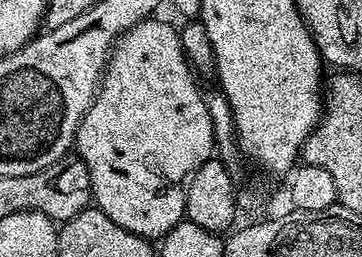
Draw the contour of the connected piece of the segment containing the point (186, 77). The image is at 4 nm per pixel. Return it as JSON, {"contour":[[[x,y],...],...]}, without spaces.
{"contour":[[[149,17],[142,20],[141,23],[134,25],[129,31],[125,31],[116,40],[109,54],[96,97],[78,125],[74,144],[75,154],[80,156],[81,161],[86,165],[86,169],[90,173],[92,197],[98,210],[106,213],[106,217],[110,217],[110,221],[114,221],[114,225],[122,225],[122,229],[126,229],[135,235],[141,235],[143,239],[149,241],[163,239],[166,233],[170,233],[170,229],[174,229],[174,225],[178,225],[185,218],[185,180],[191,177],[207,159],[213,158],[214,144],[216,142],[216,134],[210,125],[210,113],[206,109],[206,101],[204,100],[205,92],[200,91],[199,85],[196,84],[195,77],[197,78],[197,76],[194,74],[192,64],[188,62],[188,58],[184,55],[180,32],[175,26],[172,28],[170,24],[163,23],[162,20],[156,18],[160,17]]]}

